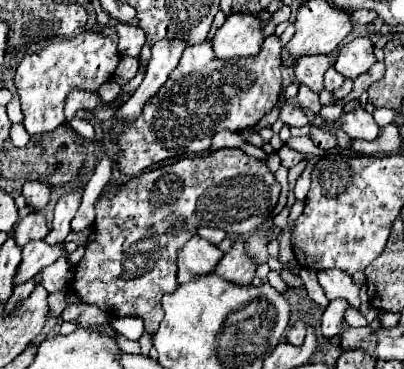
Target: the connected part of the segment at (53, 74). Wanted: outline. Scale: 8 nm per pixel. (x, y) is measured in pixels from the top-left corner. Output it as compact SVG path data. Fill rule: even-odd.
M84 31L72 39L51 42L38 53L24 57L16 67L16 93L22 101L24 127L30 135L42 135L54 131L58 125L66 123L64 101L72 89L88 89L96 93L102 83L110 81L110 71L118 67L120 53L118 43L110 35L98 35Z

